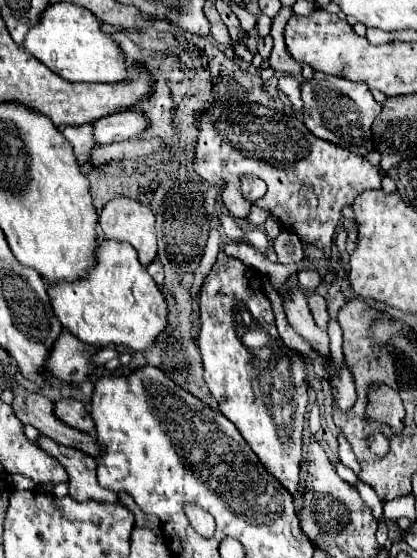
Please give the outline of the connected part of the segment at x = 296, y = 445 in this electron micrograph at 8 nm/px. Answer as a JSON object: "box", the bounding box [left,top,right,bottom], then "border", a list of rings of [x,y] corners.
{"box":[198,254,308,494],"border":[[[218,254],[216,264],[212,266],[208,278],[200,288],[200,334],[198,350],[204,362],[204,378],[210,388],[210,394],[218,402],[220,412],[232,420],[248,446],[260,458],[264,468],[292,494],[298,494],[298,474],[302,460],[302,430],[308,404],[308,386],[304,374],[298,378],[298,386],[292,390],[274,390],[274,388],[252,388],[254,386],[272,386],[272,380],[262,380],[262,374],[268,376],[278,362],[266,360],[262,354],[250,354],[242,344],[242,336],[248,330],[262,330],[270,336],[276,334],[274,314],[268,298],[260,290],[262,276],[254,268],[242,264],[236,258]]]}

